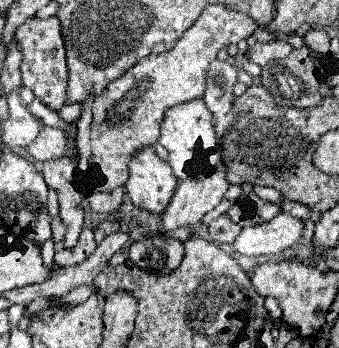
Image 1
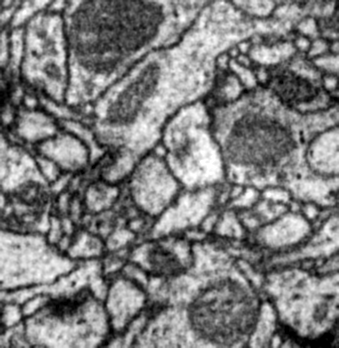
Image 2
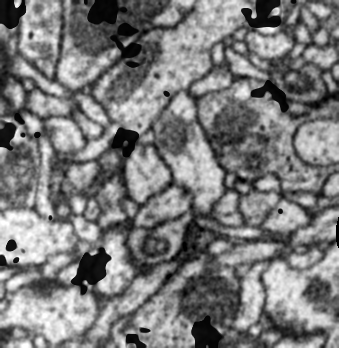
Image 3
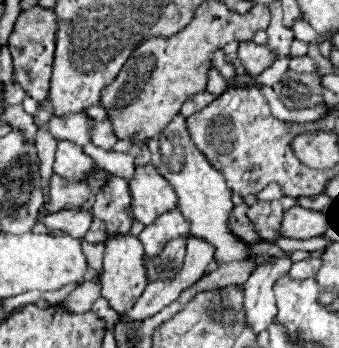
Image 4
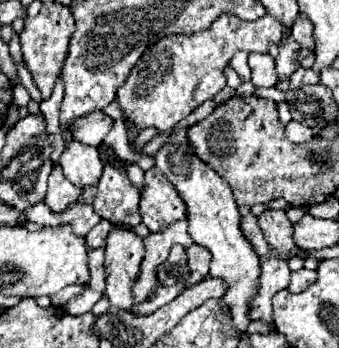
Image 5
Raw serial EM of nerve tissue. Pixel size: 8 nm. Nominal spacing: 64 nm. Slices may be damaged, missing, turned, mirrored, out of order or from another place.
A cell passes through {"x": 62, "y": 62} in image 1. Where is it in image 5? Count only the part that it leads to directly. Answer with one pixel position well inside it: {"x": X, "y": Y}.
{"x": 45, "y": 41}

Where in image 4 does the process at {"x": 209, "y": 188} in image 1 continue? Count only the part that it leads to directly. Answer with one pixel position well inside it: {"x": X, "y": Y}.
{"x": 171, "y": 225}

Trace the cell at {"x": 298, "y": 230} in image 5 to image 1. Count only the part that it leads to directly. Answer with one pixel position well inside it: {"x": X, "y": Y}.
{"x": 283, "y": 233}

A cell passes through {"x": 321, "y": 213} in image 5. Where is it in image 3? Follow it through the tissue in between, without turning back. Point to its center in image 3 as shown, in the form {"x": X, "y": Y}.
{"x": 306, "y": 200}

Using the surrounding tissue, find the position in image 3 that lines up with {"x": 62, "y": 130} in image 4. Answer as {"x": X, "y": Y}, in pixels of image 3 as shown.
{"x": 66, "y": 108}

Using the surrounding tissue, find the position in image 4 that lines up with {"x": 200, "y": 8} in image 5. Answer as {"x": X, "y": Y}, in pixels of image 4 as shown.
{"x": 188, "y": 2}

